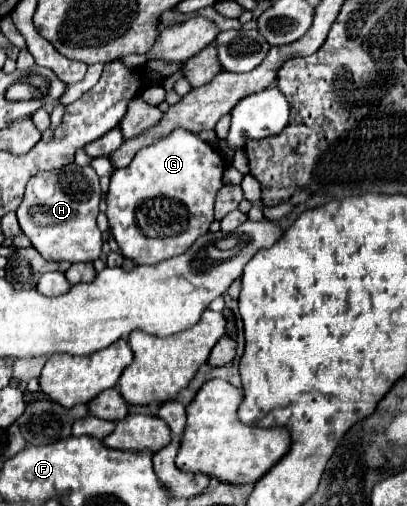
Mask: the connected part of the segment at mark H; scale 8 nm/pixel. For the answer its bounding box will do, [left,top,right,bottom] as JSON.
[17,164,103,262]

